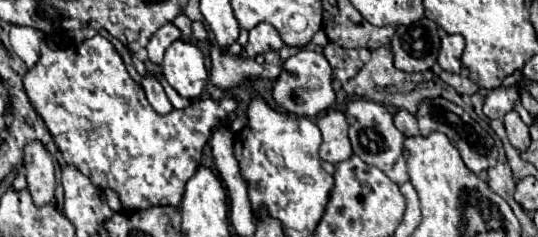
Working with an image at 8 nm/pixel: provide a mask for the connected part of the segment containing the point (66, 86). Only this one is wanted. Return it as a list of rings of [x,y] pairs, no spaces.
[[[99,34],[85,40],[83,44],[67,46],[61,50],[51,50],[43,42],[41,58],[25,74],[23,82],[31,104],[45,120],[45,126],[55,138],[63,160],[85,174],[99,190],[115,190],[125,210],[145,210],[151,206],[177,208],[181,204],[181,194],[185,192],[185,182],[199,166],[203,146],[207,144],[213,126],[219,122],[219,116],[225,116],[225,112],[234,112],[237,107],[236,100],[231,97],[220,102],[211,98],[197,98],[191,100],[183,110],[173,108],[169,114],[157,114],[153,106],[149,106],[141,84],[129,76],[115,46]]]

